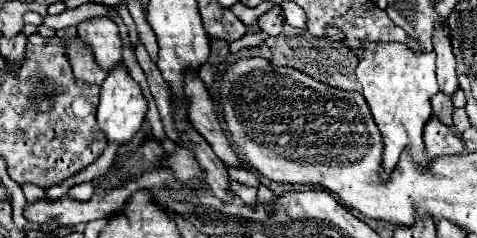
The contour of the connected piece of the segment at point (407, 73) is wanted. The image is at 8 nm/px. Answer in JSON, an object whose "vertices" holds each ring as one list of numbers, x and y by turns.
{"vertices":[[368,42,364,46,364,56,356,66,356,78,362,84,362,94,370,104,370,112,378,124,378,130,382,132,382,180,386,180,388,174,394,170,404,148,410,148,416,162,426,164,422,128,432,116,430,98,440,90,436,82,434,60,434,52,412,52,406,44,400,42]]}

